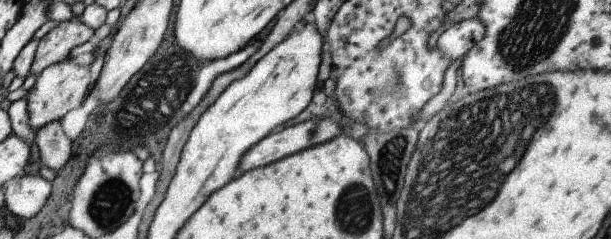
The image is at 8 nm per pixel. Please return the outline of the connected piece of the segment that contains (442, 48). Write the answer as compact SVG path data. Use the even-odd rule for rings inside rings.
M477 16L458 21L438 36L437 49L449 61L461 58L483 37L484 31Z

